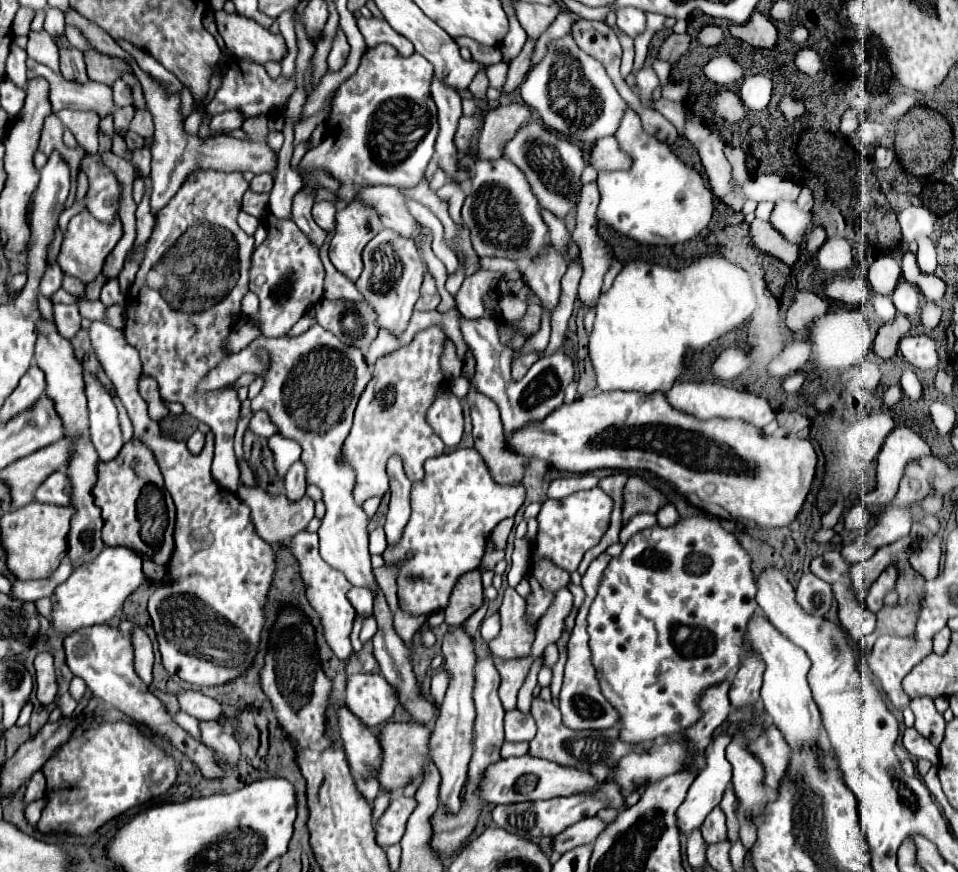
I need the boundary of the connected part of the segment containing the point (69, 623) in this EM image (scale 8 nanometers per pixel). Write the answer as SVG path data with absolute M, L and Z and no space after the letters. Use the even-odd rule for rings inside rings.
M104 548L94 560L78 566L70 578L56 586L52 594L52 626L58 632L72 634L80 628L104 624L122 608L124 600L144 582L140 556L130 548Z

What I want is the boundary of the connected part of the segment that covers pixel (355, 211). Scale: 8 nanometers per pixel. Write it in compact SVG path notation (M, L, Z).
M350 202L336 212L336 228L330 240L330 262L348 280L356 282L362 272L362 248L382 230L382 222L370 208Z

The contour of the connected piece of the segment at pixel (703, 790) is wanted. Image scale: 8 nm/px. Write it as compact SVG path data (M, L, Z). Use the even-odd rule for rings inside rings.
M722 732L722 734L718 734L718 736L710 742L710 746L704 750L706 766L698 772L698 776L694 778L694 782L692 782L692 786L690 786L690 790L688 790L688 796L686 796L684 804L678 808L678 828L680 828L684 834L688 834L690 830L702 826L702 820L706 818L706 814L712 812L714 806L720 804L722 794L724 794L724 790L728 788L728 784L730 784L730 762L726 760L726 746L730 744L730 740L732 740L732 736L726 734L726 732Z

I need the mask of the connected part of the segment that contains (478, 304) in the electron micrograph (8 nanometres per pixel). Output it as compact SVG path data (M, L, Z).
M480 270L472 278L466 278L464 284L460 286L460 290L454 294L458 310L462 314L466 314L468 318L484 316L486 310L482 306L482 294L486 290L494 290L498 286L498 280L500 280L500 274L488 272L488 270Z

